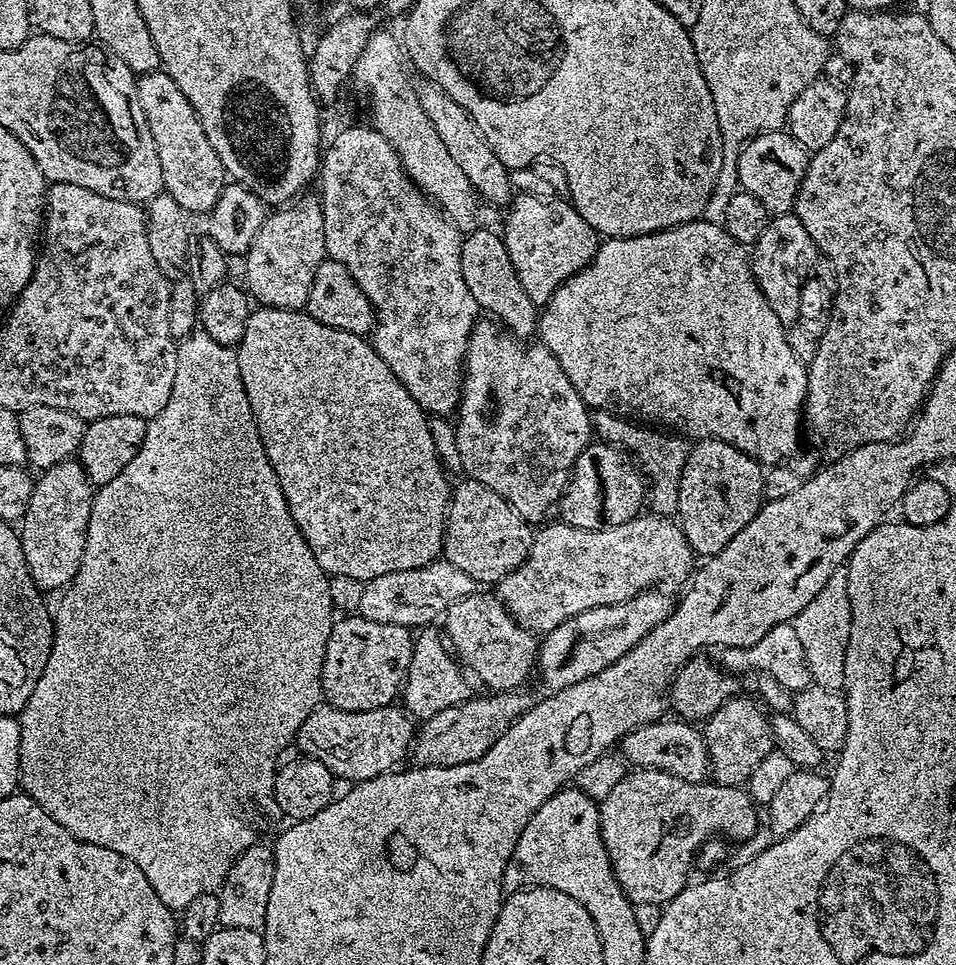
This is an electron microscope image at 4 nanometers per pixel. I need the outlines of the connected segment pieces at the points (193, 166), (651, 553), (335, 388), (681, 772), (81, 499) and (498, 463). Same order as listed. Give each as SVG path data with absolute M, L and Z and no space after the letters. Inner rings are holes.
M163 70L149 72L141 79L142 99L146 110L147 120L150 122L151 134L162 158L162 172L164 174L164 187L180 206L189 214L196 212L211 213L220 201L226 187L226 173L214 146L210 144L209 136L198 118L193 104L186 98L186 94L178 88L178 84Z
M641 514L635 516L630 522L622 522L618 526L607 528L606 530L582 530L581 528L575 528L563 522L552 523L553 522L545 523L543 527L533 535L532 549L528 552L527 558L522 562L522 566L518 566L513 572L506 574L494 588L495 595L499 596L500 599L504 601L504 605L509 614L513 616L527 632L533 634L546 634L550 630L557 628L563 620L574 618L586 610L594 610L598 606L614 606L618 602L626 602L629 598L636 596L640 592L647 592L655 589L657 586L663 585L660 584L663 580L676 580L679 576L684 575L684 577L687 577L694 568L694 563L692 564L692 560L694 561L694 553L690 542L686 538L686 534L682 531L679 523L677 523L675 519L667 516Z
M257 307L246 322L246 334L238 346L240 372L243 374L244 389L248 401L252 403L252 413L256 415L256 424L260 428L260 437L266 454L278 474L282 494L290 506L290 514L302 530L318 566L327 572L329 577L345 576L363 582L378 578L382 574L394 574L394 570L414 570L437 559L444 550L444 533L448 531L448 514L452 503L453 485L448 485L449 473L445 471L444 461L435 450L434 438L428 425L429 413L410 398L410 390L382 362L375 348L365 337L334 330L334 326L322 326L313 316L304 310L282 310L281 308Z
M661 718L653 724L643 724L620 739L618 752L629 765L637 769L652 768L667 772L691 784L702 784L709 779L708 747L703 731L695 723L679 718Z
M76 458L43 469L35 481L26 517L28 536L26 532L23 537L24 553L36 585L45 593L51 594L55 588L67 589L82 566L93 495L94 485Z
M477 319L468 339L468 359L454 425L463 475L482 482L482 486L490 486L490 490L506 498L524 520L540 526L549 519L548 511L559 505L578 454L593 443L594 416L578 390L574 390L574 382L566 378L566 370L562 370L558 358L550 354L544 343L532 343L521 343L495 319Z

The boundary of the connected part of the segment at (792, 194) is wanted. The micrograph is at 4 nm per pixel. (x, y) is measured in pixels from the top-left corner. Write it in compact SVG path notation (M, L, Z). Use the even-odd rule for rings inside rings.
M781 130L758 134L740 150L736 165L741 189L754 194L754 198L758 198L770 214L791 213L808 173L809 161L810 149L802 146L802 142L798 142L798 138L794 138L791 132Z

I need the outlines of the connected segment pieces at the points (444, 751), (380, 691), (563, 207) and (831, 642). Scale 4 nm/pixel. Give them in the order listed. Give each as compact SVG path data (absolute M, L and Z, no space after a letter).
M513 690L511 692L492 692L488 696L473 695L458 706L450 706L438 714L427 717L419 725L416 739L412 741L410 760L413 765L429 768L445 768L446 766L462 766L466 762L474 762L506 734L506 730L522 714L526 714L536 705L537 693L529 690Z
M348 614L332 626L326 658L322 664L322 696L338 710L365 712L387 708L404 691L412 661L414 636L402 626L386 622L370 622L359 614Z
M527 194L513 195L511 203L507 205L508 221L502 227L504 245L510 254L510 262L514 262L514 270L518 274L518 282L522 282L522 290L538 306L547 304L548 299L574 274L578 274L594 258L600 248L602 237L599 232L578 214L578 210L572 203L564 198L545 198Z
M843 571L835 572L830 582L826 582L826 586L822 586L822 590L818 590L814 598L810 598L810 602L798 613L794 623L798 638L802 638L802 646L806 646L806 662L810 662L812 684L822 688L843 689L846 648L852 629L847 575Z

